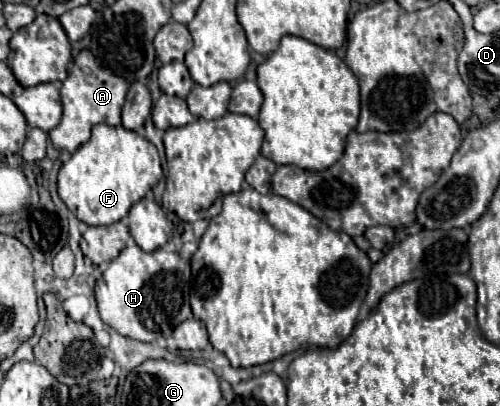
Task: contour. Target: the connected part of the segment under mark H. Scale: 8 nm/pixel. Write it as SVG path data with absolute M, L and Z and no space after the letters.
M131 237L95 284L99 315L113 331L137 341L155 341L159 333L169 337L175 325L193 317L189 307L189 281L191 265L187 259L167 249L147 253Z

